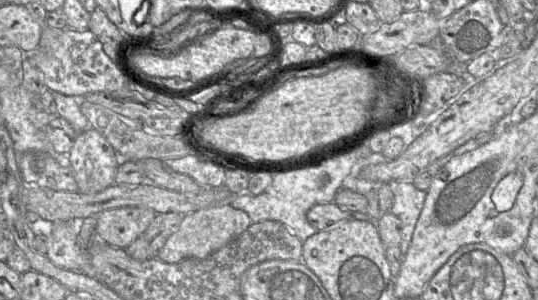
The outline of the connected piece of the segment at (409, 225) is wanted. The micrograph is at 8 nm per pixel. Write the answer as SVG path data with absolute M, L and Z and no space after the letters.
M387 182L392 185L394 199L390 212L398 217L402 224L402 237L399 244L401 256L406 256L413 231L423 209L426 191L417 189L412 182Z

